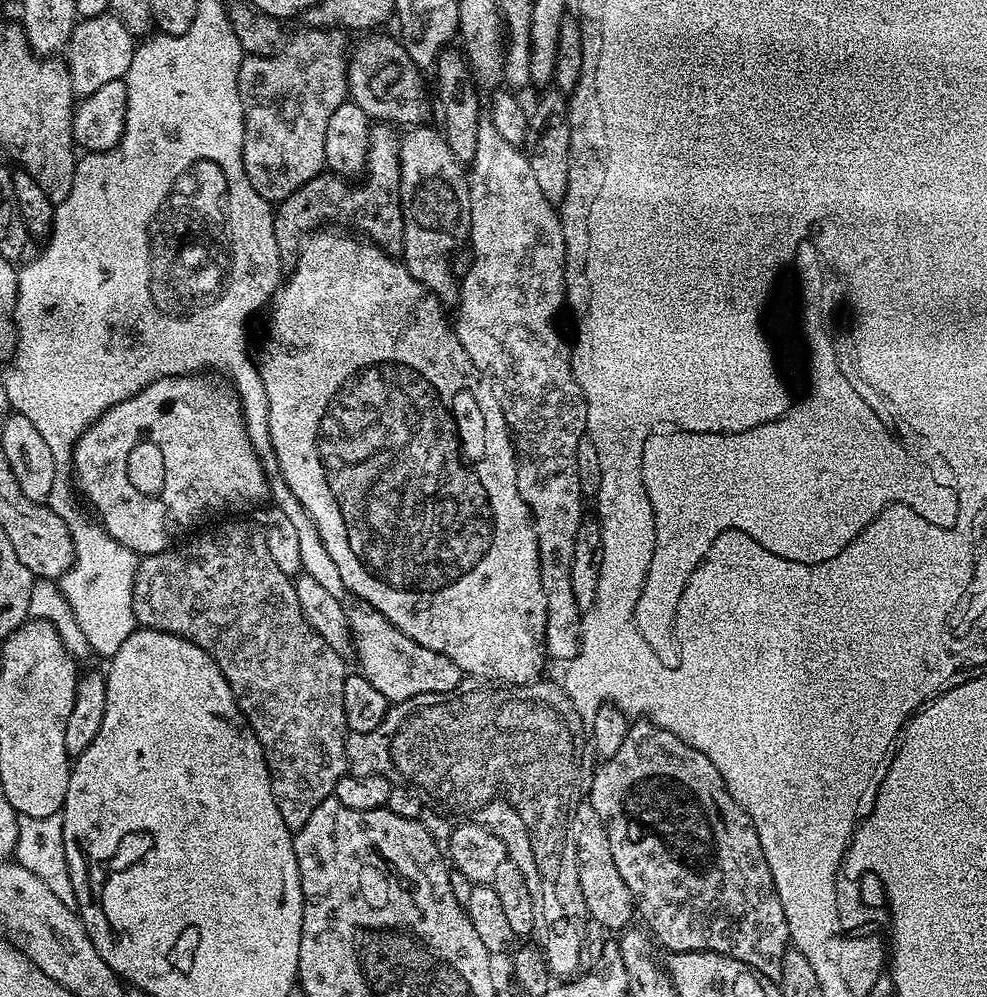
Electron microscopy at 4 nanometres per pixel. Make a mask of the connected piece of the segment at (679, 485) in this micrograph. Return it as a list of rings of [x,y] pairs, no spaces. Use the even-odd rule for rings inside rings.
[[[846,386],[846,390],[842,390],[842,398],[840,398],[840,394],[836,394],[836,398],[826,400],[820,406],[824,406],[824,408],[812,408],[812,404],[799,404],[781,423],[770,422],[754,426],[745,432],[692,431],[692,438],[688,440],[688,444],[692,444],[692,448],[696,448],[696,450],[690,450],[692,452],[690,462],[678,460],[680,454],[660,452],[660,448],[642,450],[642,482],[646,486],[646,496],[650,498],[650,506],[654,510],[654,558],[650,558],[650,566],[646,570],[646,582],[642,586],[642,594],[638,598],[638,606],[634,610],[634,622],[638,634],[642,634],[646,646],[650,646],[650,650],[654,650],[654,654],[658,658],[658,662],[662,662],[662,666],[669,668],[680,664],[680,646],[676,642],[678,602],[682,602],[682,590],[686,590],[686,582],[690,578],[690,574],[694,574],[694,570],[702,562],[706,550],[710,550],[710,546],[714,542],[714,538],[718,538],[718,534],[731,528],[737,528],[750,534],[750,538],[759,540],[762,546],[766,546],[766,550],[770,550],[770,554],[778,554],[778,558],[786,558],[803,564],[817,564],[826,562],[826,558],[834,558],[834,554],[842,554],[842,550],[846,550],[846,546],[850,546],[850,542],[854,542],[854,538],[858,538],[858,534],[862,534],[862,530],[866,530],[866,526],[870,526],[870,522],[889,504],[905,504],[914,510],[919,510],[929,522],[934,522],[937,526],[952,524],[954,517],[958,515],[958,506],[952,492],[938,486],[937,482],[933,481],[932,476],[921,467],[921,463],[911,458],[908,448],[899,439],[895,440],[893,429],[884,422],[877,422],[876,416],[872,416],[872,412],[868,412],[868,408],[864,408],[864,400],[860,400],[860,396],[856,396],[856,392],[852,392],[852,388]],[[692,456],[696,456],[696,460],[700,460],[700,464],[698,462],[692,464]]]

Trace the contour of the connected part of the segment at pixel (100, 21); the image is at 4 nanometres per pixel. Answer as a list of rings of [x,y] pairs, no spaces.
[[[105,14],[81,19],[66,45],[66,63],[73,93],[83,98],[94,94],[94,90],[99,90],[101,86],[106,86],[106,82],[123,80],[130,70],[133,51],[134,38],[117,16]]]

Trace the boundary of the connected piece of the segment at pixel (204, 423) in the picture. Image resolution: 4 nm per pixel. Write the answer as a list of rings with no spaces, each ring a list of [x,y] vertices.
[[[163,376],[150,382],[150,386],[92,421],[72,450],[74,480],[86,504],[88,499],[87,507],[104,531],[141,557],[165,551],[183,528],[207,516],[219,512],[252,514],[248,512],[259,509],[269,499],[268,479],[248,437],[240,397],[231,387],[223,388],[206,377]]]

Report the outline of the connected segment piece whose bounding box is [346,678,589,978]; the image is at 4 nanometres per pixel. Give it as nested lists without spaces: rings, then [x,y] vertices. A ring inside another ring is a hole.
[[[464,678],[454,690],[435,692],[434,694],[418,694],[409,700],[393,703],[389,707],[386,718],[374,726],[369,732],[349,732],[346,740],[346,754],[351,775],[365,776],[378,773],[386,779],[396,782],[401,776],[405,785],[419,790],[426,797],[429,805],[435,806],[445,814],[463,818],[470,824],[486,826],[502,842],[508,851],[508,859],[512,860],[518,870],[522,870],[522,878],[526,878],[526,887],[530,890],[530,898],[534,898],[534,940],[541,954],[546,958],[548,968],[553,977],[572,978],[581,971],[580,954],[585,951],[585,928],[589,920],[586,898],[582,898],[582,886],[578,882],[578,866],[576,865],[576,845],[570,839],[570,813],[574,808],[576,783],[580,780],[580,763],[584,760],[584,744],[586,748],[586,721],[574,710],[574,702],[564,692],[559,683],[537,678],[531,684],[501,684],[479,678]]]

